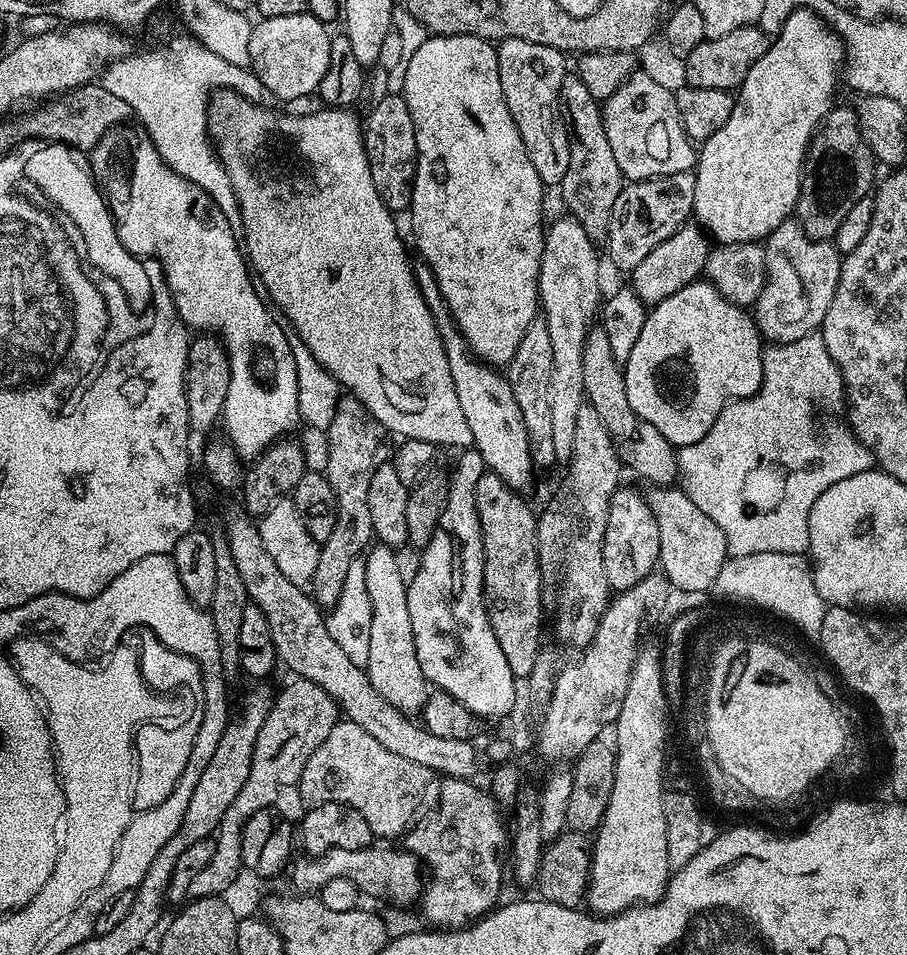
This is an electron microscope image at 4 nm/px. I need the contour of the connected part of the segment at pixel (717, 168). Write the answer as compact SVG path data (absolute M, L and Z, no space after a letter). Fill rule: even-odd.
M796 8L784 19L784 27L775 33L766 54L750 66L750 74L746 74L735 93L736 105L730 110L730 118L726 118L726 126L714 130L714 134L699 145L694 169L694 220L717 245L763 241L795 213L804 153L812 135L834 106L836 64L843 65L845 60L844 43L835 27L819 11Z

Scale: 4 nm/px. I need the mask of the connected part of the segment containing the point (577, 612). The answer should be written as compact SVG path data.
M584 403L578 410L578 423L574 429L574 446L572 447L572 469L568 472L568 481L552 496L552 501L536 518L536 549L540 555L540 567L552 572L560 572L560 589L556 592L556 636L564 644L589 644L598 628L602 614L608 608L610 589L606 582L606 566L602 566L602 542L606 534L606 518L610 514L610 498L621 487L620 472L622 465L606 430L598 410Z

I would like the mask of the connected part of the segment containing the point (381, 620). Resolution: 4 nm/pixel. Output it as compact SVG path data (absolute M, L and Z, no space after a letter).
M382 543L367 549L363 557L366 566L366 594L370 596L370 634L366 671L374 690L388 699L399 712L416 714L428 697L430 685L418 666L418 650L414 646L414 630L410 626L406 572L400 569L397 549Z

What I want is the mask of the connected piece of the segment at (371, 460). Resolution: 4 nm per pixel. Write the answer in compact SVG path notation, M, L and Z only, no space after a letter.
M351 394L341 395L334 410L334 418L326 430L328 436L328 457L324 460L322 471L330 482L330 490L334 490L336 499L336 521L330 538L321 544L318 554L318 567L314 570L314 578L310 585L310 595L321 609L330 610L338 602L338 594L342 594L342 585L346 582L346 573L362 553L373 543L372 523L370 522L370 481L374 479L374 470L378 466L389 463L390 434L366 410L362 402L358 402Z

